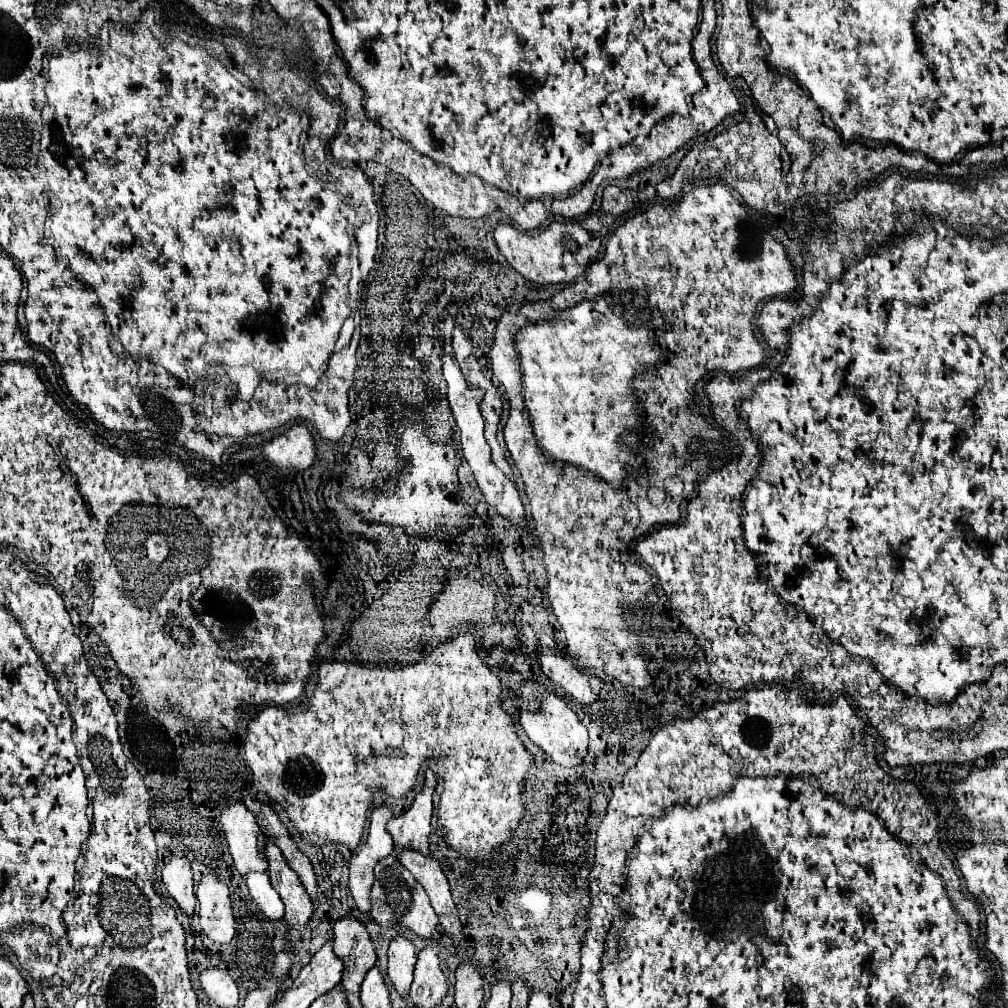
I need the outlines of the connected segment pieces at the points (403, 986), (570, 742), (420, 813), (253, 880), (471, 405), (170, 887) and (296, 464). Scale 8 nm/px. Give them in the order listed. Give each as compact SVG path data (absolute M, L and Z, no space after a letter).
M404 936L394 938L390 942L390 948L388 948L386 974L388 974L392 986L396 988L396 992L402 998L408 996L408 990L410 990L410 984L412 984L414 964L416 964L416 948L414 948L414 944Z
M544 696L540 702L540 712L520 712L520 724L526 732L526 736L536 742L556 764L562 764L566 768L574 768L584 762L588 754L588 730L580 722L574 710L568 708L568 704L558 696Z
M426 770L426 786L416 796L412 808L388 822L388 832L392 834L394 846L398 850L404 850L408 846L410 850L416 850L420 854L428 854L428 834L432 830L430 818L432 818L432 792L436 786L436 778L432 770Z
M250 872L246 876L246 884L250 890L252 900L258 904L258 908L262 910L262 914L270 920L280 920L284 916L284 904L280 900L280 896L276 894L276 890L270 884L268 874L258 874L258 872Z
M444 354L442 356L442 362L444 362L444 378L448 382L448 402L450 402L450 408L452 408L452 414L456 418L456 424L460 428L460 446L462 446L462 456L466 458L466 462L470 464L470 470L474 474L474 480L478 482L486 502L490 506L496 508L496 512L510 520L514 526L518 528L526 528L526 514L524 514L524 506L520 502L520 494L516 490L516 486L504 476L500 474L500 470L492 464L490 460L490 446L486 444L484 440L484 422L482 422L482 414L478 410L478 402L480 402L480 392L478 390L468 390L468 384L464 382L464 374L458 366L458 362L454 360L452 354Z
M176 858L174 864L164 866L162 880L170 896L178 902L178 908L186 916L192 916L196 906L196 894L194 894L192 870L190 870L190 864L186 864L186 858Z
M294 424L284 434L258 446L258 452L261 458L270 458L280 470L306 470L316 458L314 438L306 424Z

